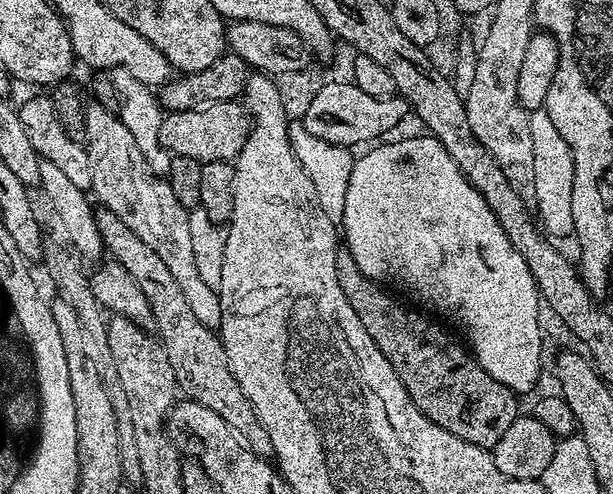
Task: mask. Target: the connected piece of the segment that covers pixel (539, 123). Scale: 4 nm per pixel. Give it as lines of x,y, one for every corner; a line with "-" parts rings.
536,110
530,116
532,137
534,138
534,205
538,224
549,237
573,235
574,209
570,206
570,198
574,198
574,158
570,154
570,146
566,146
566,138
558,134
554,122
550,122
547,110

